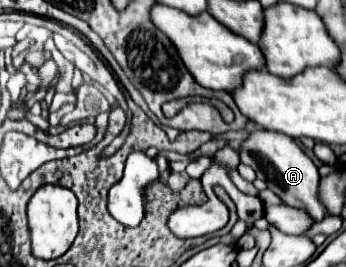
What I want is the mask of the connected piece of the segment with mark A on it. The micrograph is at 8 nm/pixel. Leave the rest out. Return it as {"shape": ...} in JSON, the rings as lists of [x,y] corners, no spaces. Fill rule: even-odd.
{"shape":[[[267,129],[253,131],[241,143],[239,159],[241,159],[241,163],[251,165],[251,169],[257,173],[257,177],[263,179],[267,183],[267,187],[275,195],[279,195],[287,205],[309,211],[315,221],[321,221],[325,217],[325,207],[317,199],[317,187],[319,187],[319,179],[321,179],[317,173],[317,167],[291,137],[287,137],[279,131],[267,131]]]}

